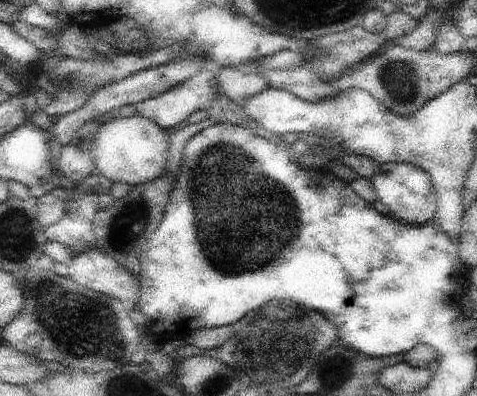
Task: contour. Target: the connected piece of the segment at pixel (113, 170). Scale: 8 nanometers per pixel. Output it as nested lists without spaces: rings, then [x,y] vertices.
[[[137,114],[129,118],[120,115],[109,118],[108,122],[100,124],[91,150],[97,172],[102,173],[112,183],[124,182],[130,186],[152,182],[164,176],[168,170],[166,166],[168,166],[170,133],[153,120]]]

